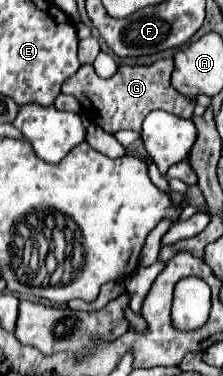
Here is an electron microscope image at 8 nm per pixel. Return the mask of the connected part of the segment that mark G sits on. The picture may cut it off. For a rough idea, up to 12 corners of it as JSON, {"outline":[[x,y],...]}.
{"outline":[[171,58],[81,66],[63,82],[105,132],[139,132],[153,110],[193,116],[197,98],[171,86]]}

